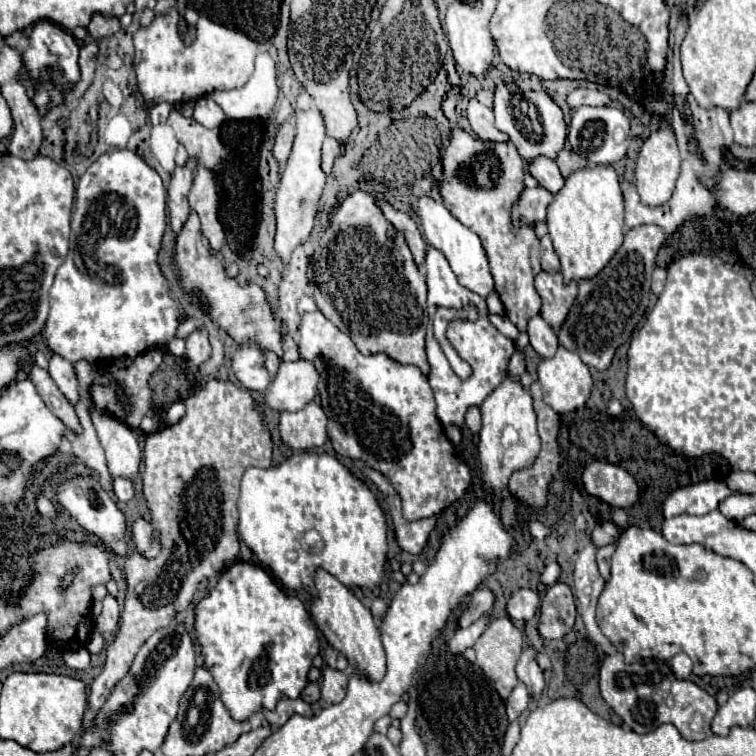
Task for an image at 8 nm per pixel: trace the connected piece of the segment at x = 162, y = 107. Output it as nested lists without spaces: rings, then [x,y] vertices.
[[[159,102],[159,104],[151,106],[151,110],[149,110],[151,124],[161,124],[161,122],[165,122],[171,110],[173,110],[173,106],[171,106],[169,102]]]

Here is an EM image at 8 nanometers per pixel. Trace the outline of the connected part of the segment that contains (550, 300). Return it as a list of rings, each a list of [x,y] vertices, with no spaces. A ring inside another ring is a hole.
[[[539,272],[535,278],[535,290],[543,300],[541,306],[543,320],[553,328],[553,332],[559,332],[577,298],[577,284],[575,282],[565,284],[561,272],[557,274]]]

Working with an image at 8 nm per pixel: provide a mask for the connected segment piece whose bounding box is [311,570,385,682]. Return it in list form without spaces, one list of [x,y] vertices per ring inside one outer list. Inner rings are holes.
[[[317,570],[315,586],[319,590],[319,598],[315,598],[311,606],[313,622],[327,638],[327,642],[349,660],[349,666],[355,672],[371,682],[379,682],[385,676],[385,650],[379,626],[375,624],[369,608],[365,608],[365,604],[347,586],[343,586],[335,576],[327,574],[325,570]]]

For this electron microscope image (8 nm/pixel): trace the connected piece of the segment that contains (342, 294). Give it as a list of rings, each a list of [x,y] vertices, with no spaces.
[[[355,190],[337,208],[331,218],[331,226],[317,238],[315,254],[309,264],[309,280],[315,286],[315,302],[319,310],[341,332],[345,332],[361,354],[385,352],[399,364],[417,366],[425,376],[429,364],[425,358],[425,328],[427,328],[427,286],[425,276],[413,262],[413,256],[401,238],[401,242],[389,242],[387,220],[375,206],[375,200],[365,190]]]

